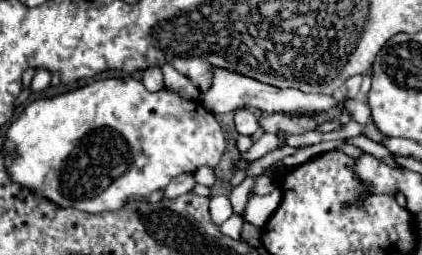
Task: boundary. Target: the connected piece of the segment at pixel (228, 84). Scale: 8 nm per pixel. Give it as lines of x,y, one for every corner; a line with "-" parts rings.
212,69
212,85
208,91
202,93
200,97
200,103
204,105
204,109
208,109
210,113
214,115
222,115
222,113
230,113
230,111
236,111
236,109
242,109
242,107
256,107
264,113
304,113
304,115
310,115
310,113
322,113
334,105
342,105
354,121
358,123
368,123
370,119
370,107
368,103
362,103
362,101
354,101
354,99
334,99
330,95
312,95
312,93
302,93
300,89
276,89
272,85
264,85
256,79
250,79
250,77
244,77
240,73
232,73
228,69

